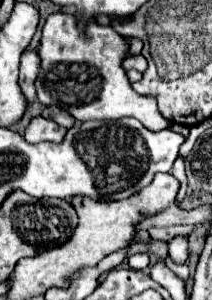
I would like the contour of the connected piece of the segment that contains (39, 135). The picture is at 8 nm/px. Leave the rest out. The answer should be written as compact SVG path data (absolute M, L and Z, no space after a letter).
M36 116L30 120L24 138L26 138L26 142L62 142L66 132L68 130L58 126L56 122L46 120L42 116Z

